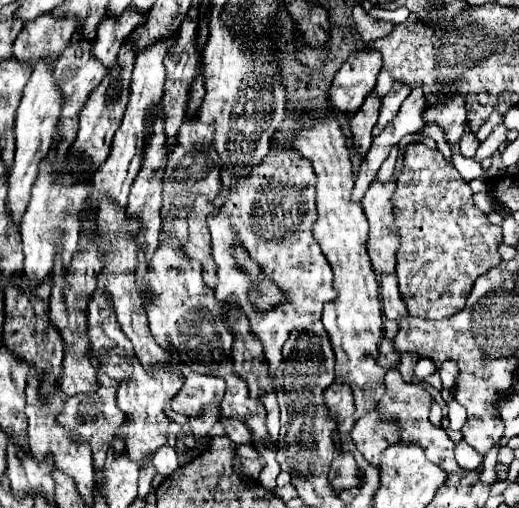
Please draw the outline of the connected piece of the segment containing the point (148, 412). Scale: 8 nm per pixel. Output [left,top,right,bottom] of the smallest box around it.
[117,355,181,467]

